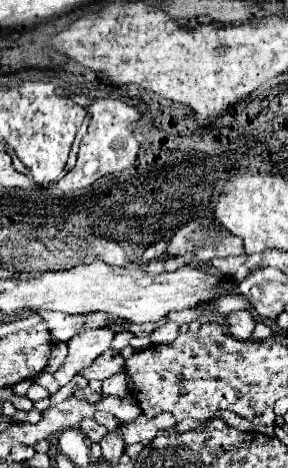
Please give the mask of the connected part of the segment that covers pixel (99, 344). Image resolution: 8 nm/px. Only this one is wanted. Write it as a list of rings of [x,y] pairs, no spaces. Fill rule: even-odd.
[[[108,326],[86,328],[80,334],[72,336],[66,342],[66,346],[68,346],[66,360],[54,372],[58,386],[68,384],[74,374],[88,368],[88,364],[92,364],[92,360],[96,360],[96,356],[100,356],[102,352],[106,352],[112,346],[112,338],[114,338],[114,332]]]

